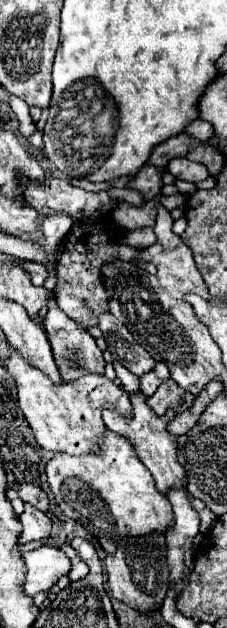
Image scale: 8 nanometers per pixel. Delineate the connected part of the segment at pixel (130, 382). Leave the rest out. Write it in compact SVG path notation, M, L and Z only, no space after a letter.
M113 361L113 367L115 367L115 373L121 379L121 385L127 393L131 393L131 389L139 389L139 377L137 375L127 371L119 361Z

